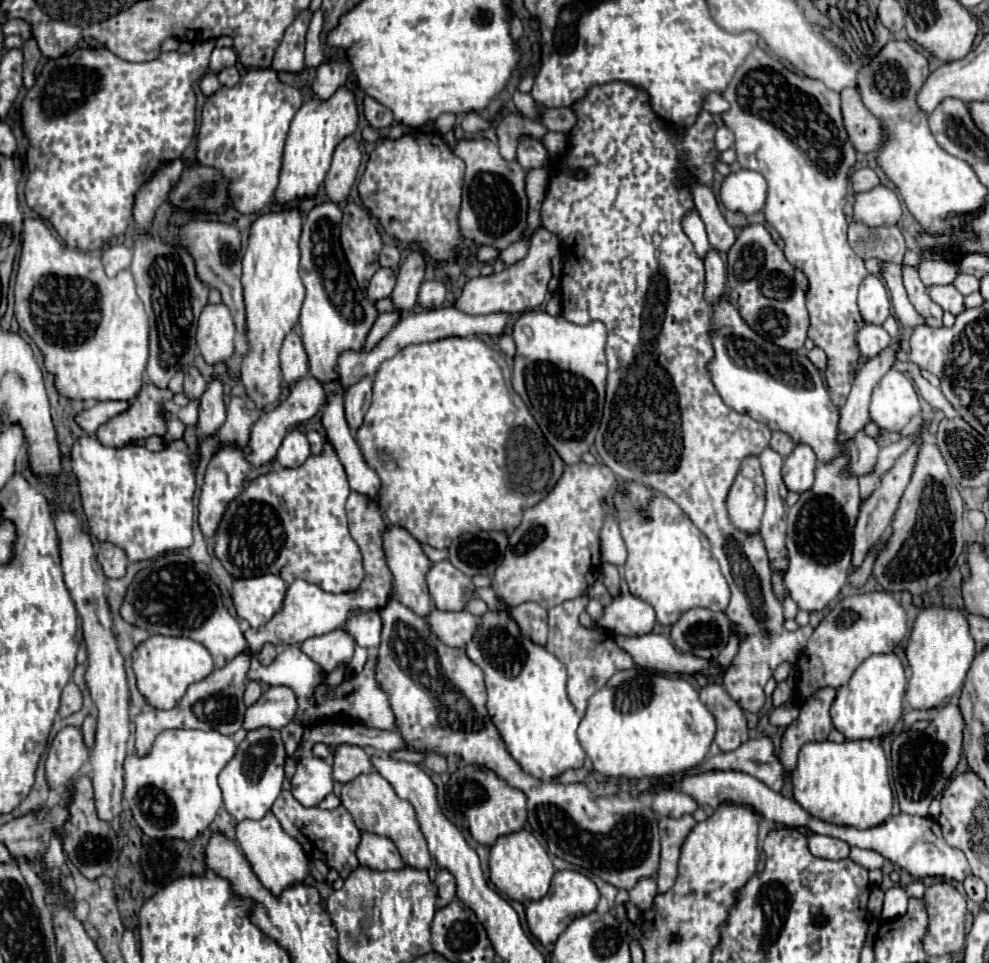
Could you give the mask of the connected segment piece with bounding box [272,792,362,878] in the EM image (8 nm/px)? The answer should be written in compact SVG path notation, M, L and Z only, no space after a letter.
M282 792L272 808L272 814L278 816L282 828L286 834L302 834L304 838L308 838L312 842L312 846L316 846L322 854L324 854L324 864L328 868L334 868L342 878L350 876L350 872L354 872L354 868L358 868L358 858L356 858L356 850L362 838L362 832L354 826L350 814L346 812L344 806L338 806L334 810L322 810L322 808L304 808L290 792Z

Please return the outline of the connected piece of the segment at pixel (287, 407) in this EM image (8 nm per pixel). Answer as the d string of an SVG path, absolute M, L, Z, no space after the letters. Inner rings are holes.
M308 374L304 380L300 380L300 382L292 388L292 392L290 392L288 398L284 398L274 410L264 412L264 414L254 422L254 426L252 426L252 430L250 430L250 442L248 442L248 448L250 448L250 464L252 464L254 468L260 468L262 464L274 460L276 450L280 448L280 444L282 444L286 432L288 432L292 426L296 426L296 424L300 424L300 422L312 418L320 408L324 408L324 402L326 402L324 390L322 390L322 386L320 386L320 382L318 382L316 378L312 378L312 376Z

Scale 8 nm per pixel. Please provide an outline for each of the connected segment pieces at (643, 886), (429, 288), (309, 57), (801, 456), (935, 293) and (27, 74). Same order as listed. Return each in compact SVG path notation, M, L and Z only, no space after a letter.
M640 878L636 886L630 890L630 902L638 906L640 910L646 910L652 906L652 900L656 896L656 882L654 878Z
M428 280L420 286L420 294L418 294L418 304L422 308L428 308L428 310L434 310L434 308L440 308L442 302L446 298L446 286L444 282L440 280Z
M322 10L313 13L308 32L306 34L305 64L306 67L317 68L325 62L326 57L320 43L320 34L324 24L324 15Z
M798 444L794 452L784 460L782 478L788 490L806 492L814 484L814 470L816 470L816 456L814 450L806 444Z
M952 284L932 286L932 288L928 288L928 294L934 302L938 302L942 306L942 310L948 310L954 316L964 312L964 296Z
M30 38L30 40L24 42L22 54L24 54L24 86L30 88L30 86L34 84L34 70L36 70L36 64L38 64L38 60L42 58L42 54L40 54L38 44L36 44L34 38Z

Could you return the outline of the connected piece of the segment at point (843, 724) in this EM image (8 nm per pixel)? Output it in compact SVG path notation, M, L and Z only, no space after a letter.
M878 654L864 660L846 686L840 686L830 708L832 724L848 740L882 738L890 734L902 716L902 698L906 692L906 676L896 654Z

